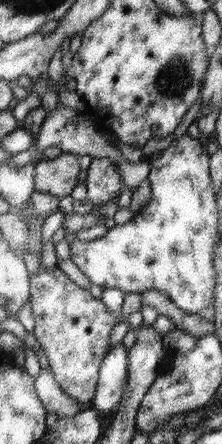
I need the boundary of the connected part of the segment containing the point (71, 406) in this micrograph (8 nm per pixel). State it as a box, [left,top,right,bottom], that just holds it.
[35,370,83,420]

